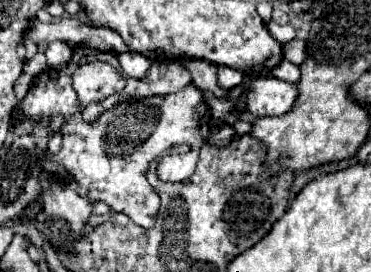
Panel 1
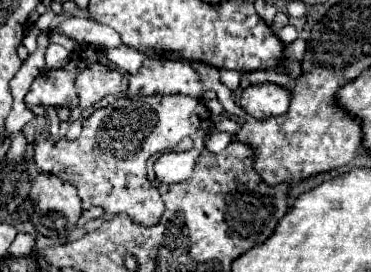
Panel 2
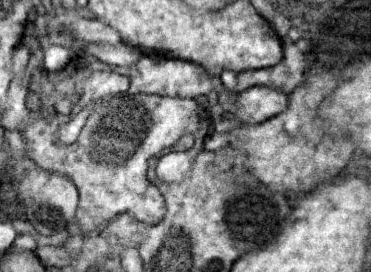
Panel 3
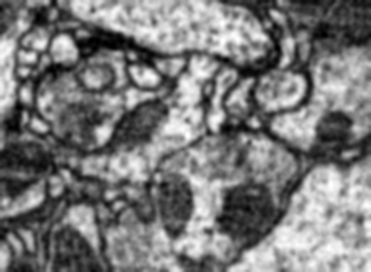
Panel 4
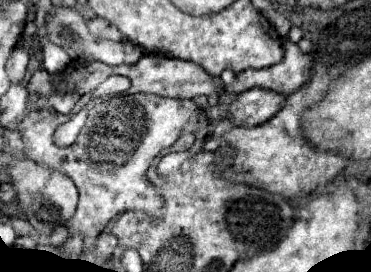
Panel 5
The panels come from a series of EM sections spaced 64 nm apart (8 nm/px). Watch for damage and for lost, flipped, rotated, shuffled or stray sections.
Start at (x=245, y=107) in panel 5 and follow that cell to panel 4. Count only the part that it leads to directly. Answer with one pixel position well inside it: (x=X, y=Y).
(x=277, y=91)

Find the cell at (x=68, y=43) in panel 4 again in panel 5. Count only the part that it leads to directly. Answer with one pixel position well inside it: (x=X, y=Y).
(x=55, y=60)

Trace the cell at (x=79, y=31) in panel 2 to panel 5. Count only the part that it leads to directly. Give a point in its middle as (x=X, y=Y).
(x=100, y=27)

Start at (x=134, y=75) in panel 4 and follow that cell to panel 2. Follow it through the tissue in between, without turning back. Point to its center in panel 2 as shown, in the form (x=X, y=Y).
(x=127, y=59)

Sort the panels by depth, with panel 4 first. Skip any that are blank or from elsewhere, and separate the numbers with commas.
4, 1, 2, 3, 5

